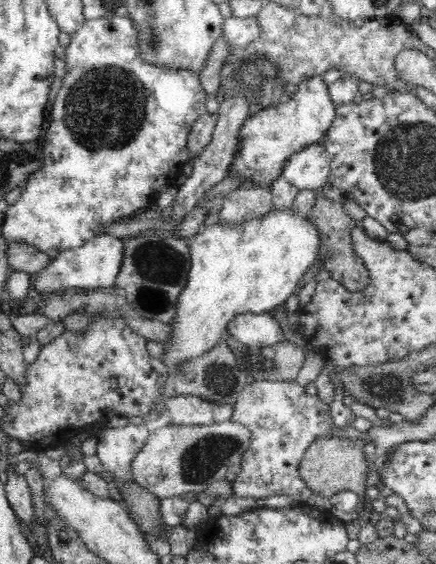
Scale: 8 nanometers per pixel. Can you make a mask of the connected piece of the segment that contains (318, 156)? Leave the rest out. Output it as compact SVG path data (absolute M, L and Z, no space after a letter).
M324 140L308 144L282 164L281 176L301 189L322 189L329 185L330 156Z

